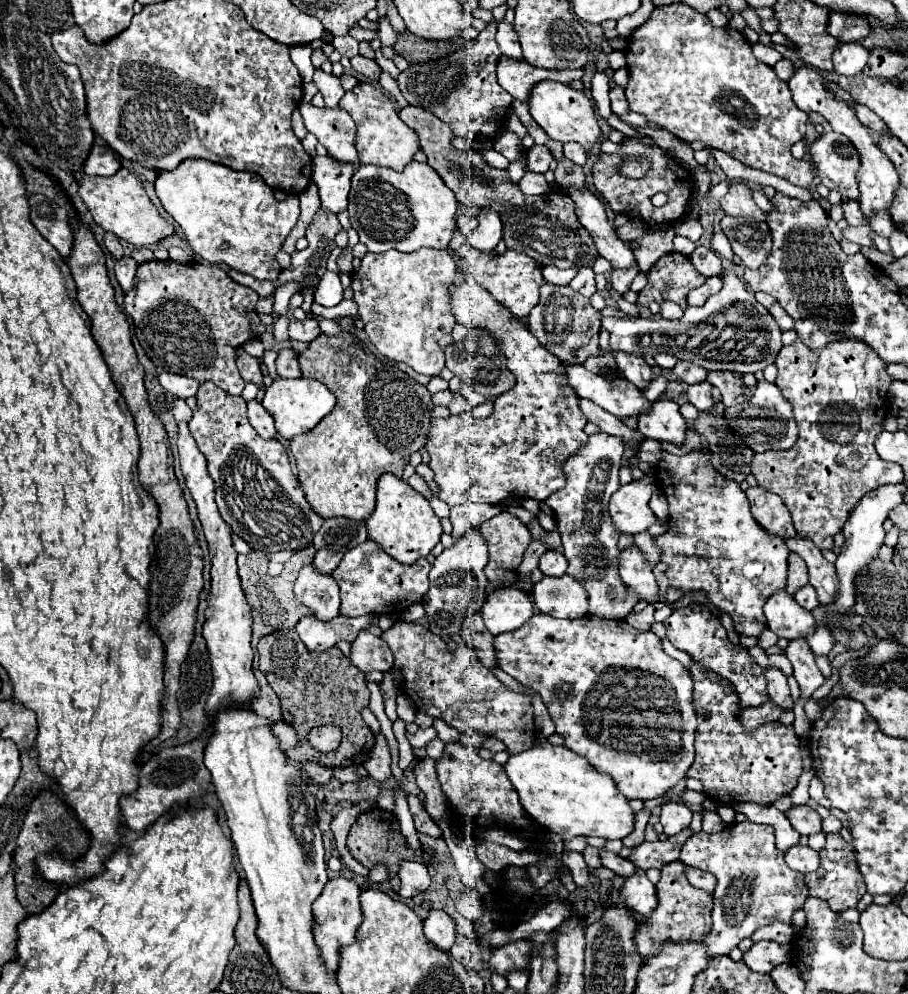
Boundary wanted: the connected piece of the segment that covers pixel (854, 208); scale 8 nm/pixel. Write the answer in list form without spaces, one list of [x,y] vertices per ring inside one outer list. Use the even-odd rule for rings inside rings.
[[[846,201],[844,205],[842,205],[842,209],[844,209],[844,219],[848,221],[848,225],[852,225],[852,227],[858,227],[858,225],[864,225],[864,215],[862,215],[862,211],[860,211],[860,205],[858,205],[858,201]]]

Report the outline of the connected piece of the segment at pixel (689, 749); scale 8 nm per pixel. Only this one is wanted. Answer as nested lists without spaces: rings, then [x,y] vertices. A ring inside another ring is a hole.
[[[536,613],[520,629],[498,635],[494,641],[494,649],[496,649],[496,659],[498,659],[500,669],[506,671],[508,675],[512,675],[514,679],[518,679],[522,685],[532,687],[542,697],[542,701],[548,707],[552,721],[556,725],[556,733],[564,737],[564,745],[570,751],[582,755],[586,761],[590,761],[590,765],[594,765],[594,769],[598,769],[600,773],[610,775],[626,799],[646,801],[646,799],[662,797],[662,795],[666,795],[668,789],[672,789],[678,781],[682,781],[686,777],[686,771],[694,761],[694,731],[696,731],[696,711],[694,711],[694,703],[692,703],[692,679],[690,679],[688,669],[680,661],[676,661],[664,653],[660,639],[654,633],[640,633],[634,627],[630,627],[626,621],[608,621],[608,619],[588,617],[588,615],[582,619],[556,619],[552,615]],[[632,703],[646,703],[646,709],[636,709]]]

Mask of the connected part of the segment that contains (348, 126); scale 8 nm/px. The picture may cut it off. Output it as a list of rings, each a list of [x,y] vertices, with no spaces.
[[[306,101],[300,103],[298,109],[304,117],[306,129],[318,137],[332,159],[336,159],[338,163],[358,165],[358,153],[354,149],[356,125],[344,109],[314,107]]]

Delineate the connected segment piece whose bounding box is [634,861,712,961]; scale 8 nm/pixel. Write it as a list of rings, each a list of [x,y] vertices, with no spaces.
[[[672,861],[670,865],[664,865],[661,869],[662,877],[656,885],[656,897],[658,907],[654,909],[654,915],[649,915],[648,920],[639,922],[636,929],[636,947],[640,957],[646,961],[646,957],[652,957],[658,953],[666,941],[702,941],[706,933],[710,933],[712,925],[712,895],[706,891],[700,891],[692,887],[684,875],[684,863]]]

